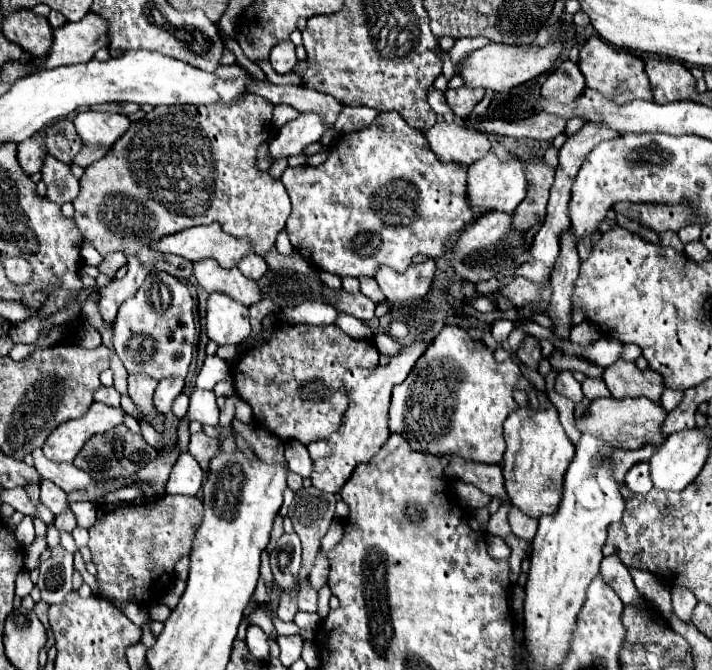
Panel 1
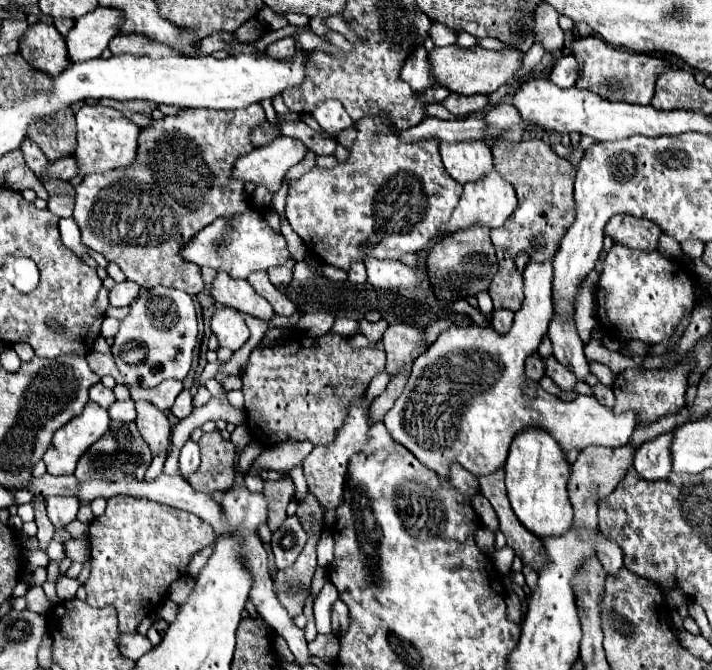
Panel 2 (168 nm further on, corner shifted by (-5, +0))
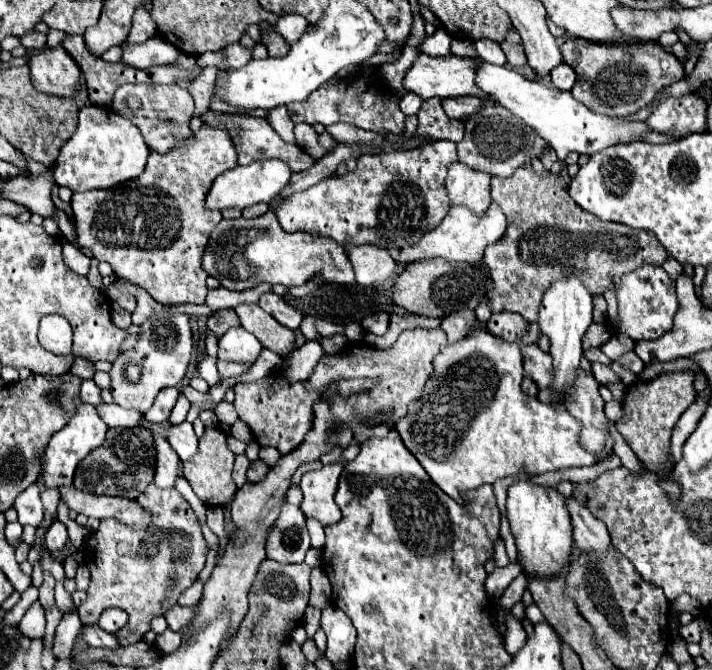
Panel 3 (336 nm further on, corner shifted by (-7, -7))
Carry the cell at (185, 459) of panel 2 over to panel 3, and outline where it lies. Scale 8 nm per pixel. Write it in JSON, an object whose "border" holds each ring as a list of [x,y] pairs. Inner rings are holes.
{"border":[[[182,422],[178,426],[172,426],[166,432],[166,438],[168,438],[168,442],[172,444],[174,452],[180,456],[182,462],[190,460],[198,452],[198,438],[196,438],[190,422]]]}

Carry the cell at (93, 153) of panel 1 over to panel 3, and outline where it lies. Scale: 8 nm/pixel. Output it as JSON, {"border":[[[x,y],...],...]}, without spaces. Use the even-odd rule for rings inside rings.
{"border":[[[46,170],[40,176],[14,176],[10,186],[4,188],[4,196],[8,200],[14,200],[22,206],[26,206],[32,214],[40,214],[44,218],[50,218],[54,212],[54,202],[50,198],[52,188],[56,186],[54,182],[54,172]]]}

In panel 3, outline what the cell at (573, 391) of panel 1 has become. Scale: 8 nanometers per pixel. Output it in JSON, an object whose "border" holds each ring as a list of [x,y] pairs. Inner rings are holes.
{"border":[[[538,346],[524,348],[524,376],[532,376],[540,388],[548,388],[554,380],[552,356],[542,352]]]}

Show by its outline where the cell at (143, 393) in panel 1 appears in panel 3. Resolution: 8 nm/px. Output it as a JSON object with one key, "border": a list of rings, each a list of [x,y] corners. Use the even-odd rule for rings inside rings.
{"border":[[[152,430],[154,446],[156,446],[156,474],[154,474],[154,484],[160,488],[170,488],[174,486],[174,480],[180,474],[180,458],[168,444],[166,436],[158,430]]]}

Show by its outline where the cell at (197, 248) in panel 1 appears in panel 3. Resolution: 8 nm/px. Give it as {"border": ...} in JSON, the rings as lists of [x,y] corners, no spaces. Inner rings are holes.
{"border":[[[272,210],[252,220],[222,220],[210,234],[202,256],[202,268],[208,276],[218,278],[228,290],[248,290],[260,282],[300,286],[314,276],[336,284],[356,284],[352,264],[342,246],[306,232],[284,232]]]}

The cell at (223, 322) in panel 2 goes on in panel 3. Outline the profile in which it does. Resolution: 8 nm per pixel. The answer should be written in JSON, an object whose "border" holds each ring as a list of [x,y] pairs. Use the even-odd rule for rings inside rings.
{"border":[[[242,326],[230,328],[218,340],[218,358],[228,362],[254,362],[262,352],[262,344],[254,334],[248,334]]]}

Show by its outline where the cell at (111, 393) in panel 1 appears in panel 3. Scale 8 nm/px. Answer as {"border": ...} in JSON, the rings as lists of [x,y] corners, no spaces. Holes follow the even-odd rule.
{"border":[[[84,380],[82,382],[82,390],[80,390],[80,398],[82,402],[90,402],[94,406],[102,404],[102,396],[100,396],[100,388],[94,384],[94,380]]]}

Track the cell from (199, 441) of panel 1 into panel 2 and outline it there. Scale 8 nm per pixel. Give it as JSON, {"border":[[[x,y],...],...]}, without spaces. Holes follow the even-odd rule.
{"border":[[[220,431],[204,433],[200,439],[200,467],[188,483],[202,493],[226,491],[234,485],[236,475],[236,447],[222,439]]]}

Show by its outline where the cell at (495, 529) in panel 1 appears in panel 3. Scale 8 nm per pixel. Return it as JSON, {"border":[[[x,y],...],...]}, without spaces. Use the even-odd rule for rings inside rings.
{"border":[[[524,573],[519,574],[505,590],[498,600],[498,605],[510,610],[513,605],[521,601],[524,591],[527,589],[527,578]]]}

